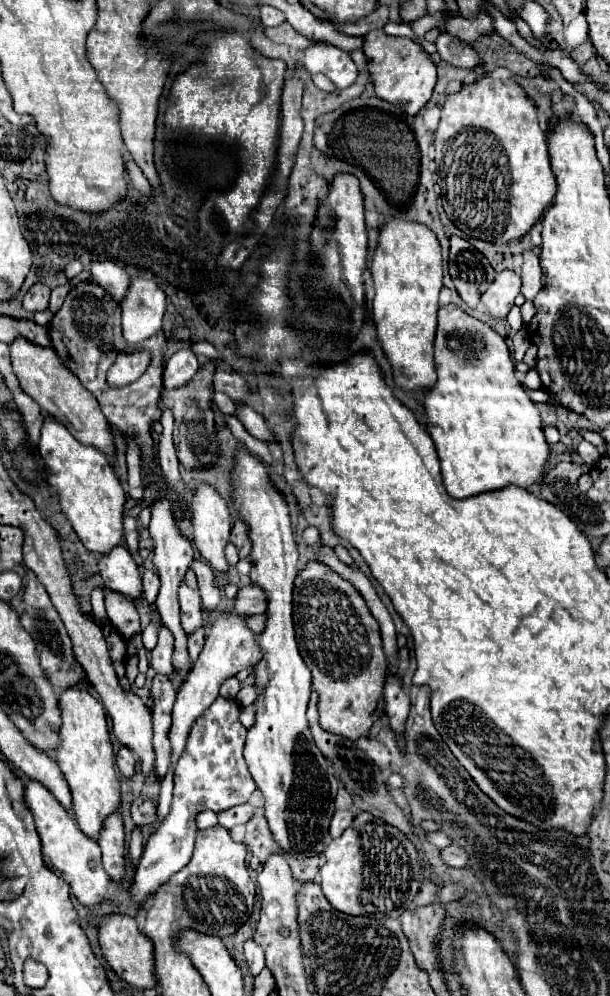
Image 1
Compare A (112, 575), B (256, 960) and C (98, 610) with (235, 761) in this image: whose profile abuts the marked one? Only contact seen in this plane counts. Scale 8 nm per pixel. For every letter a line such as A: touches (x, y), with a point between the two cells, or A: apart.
A: apart
B: apart
C: apart

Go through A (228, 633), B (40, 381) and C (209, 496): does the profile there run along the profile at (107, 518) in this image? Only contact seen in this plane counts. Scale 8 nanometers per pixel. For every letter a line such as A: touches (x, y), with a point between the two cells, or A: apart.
A: apart
B: touches (75, 437)
C: apart

